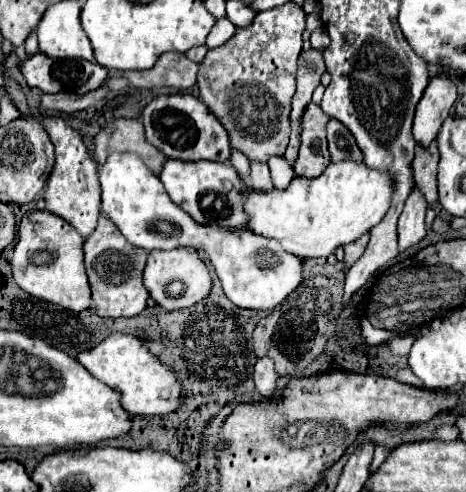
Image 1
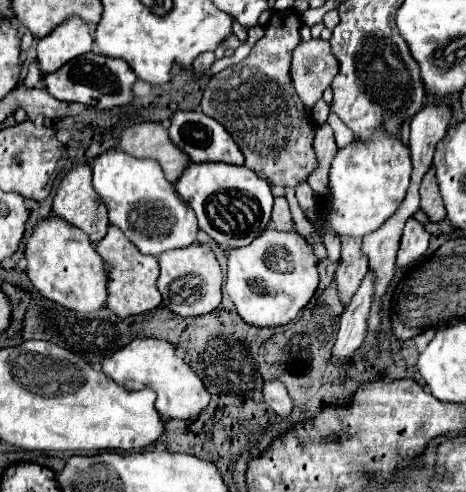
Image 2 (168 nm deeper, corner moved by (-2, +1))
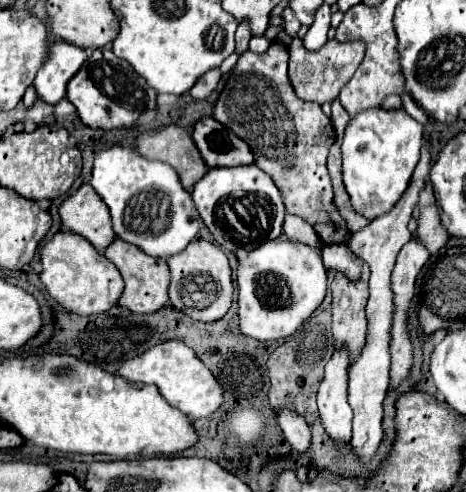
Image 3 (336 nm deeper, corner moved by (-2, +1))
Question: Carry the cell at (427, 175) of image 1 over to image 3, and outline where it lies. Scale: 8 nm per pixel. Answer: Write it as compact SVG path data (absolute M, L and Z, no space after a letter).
M428 182L426 188L420 192L420 216L418 216L418 240L424 242L424 246L430 250L430 254L436 254L450 238L450 234L442 228L440 216L438 216L438 206L434 198L432 184Z

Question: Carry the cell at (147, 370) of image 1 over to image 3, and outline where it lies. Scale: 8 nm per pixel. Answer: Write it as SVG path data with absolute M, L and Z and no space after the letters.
M166 340L162 344L156 344L148 348L144 354L134 356L126 360L118 374L126 378L128 382L144 382L144 384L156 384L160 394L168 404L178 408L182 414L186 414L190 420L198 420L202 416L210 416L216 412L222 404L222 388L214 380L212 372L200 362L200 358L194 354L192 348L188 348L180 340Z

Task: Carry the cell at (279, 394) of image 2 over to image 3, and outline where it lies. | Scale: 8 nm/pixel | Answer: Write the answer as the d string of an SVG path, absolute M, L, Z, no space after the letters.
M282 408L282 412L278 412L278 424L286 436L286 440L290 442L294 452L306 452L310 446L310 426L306 424L306 420L290 410L290 408Z

